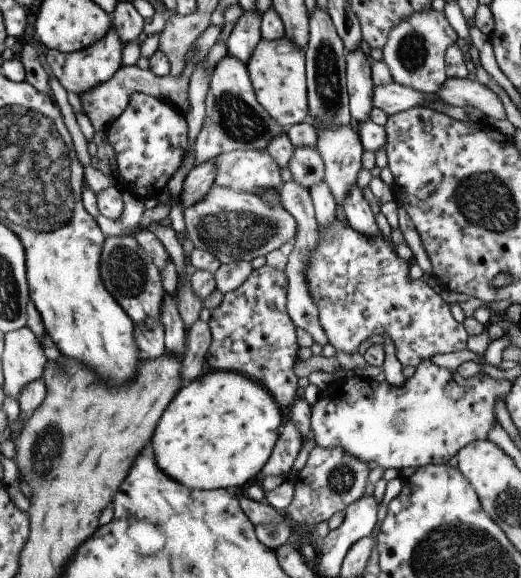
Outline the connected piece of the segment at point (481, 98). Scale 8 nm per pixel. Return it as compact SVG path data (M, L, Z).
M446 77L434 95L447 105L476 107L485 115L484 123L490 119L505 119L505 111L497 95L476 80Z

